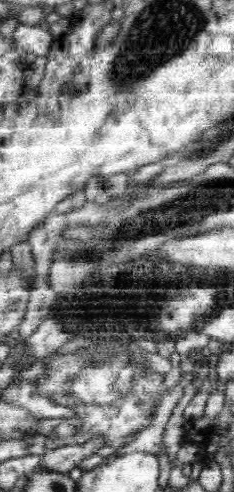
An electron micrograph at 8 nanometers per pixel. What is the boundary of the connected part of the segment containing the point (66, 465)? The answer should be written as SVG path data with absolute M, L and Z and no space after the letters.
M95 438L85 444L69 444L61 448L46 450L42 466L51 472L68 475L69 471L77 467L83 458L95 454L101 446L105 445L104 439Z

